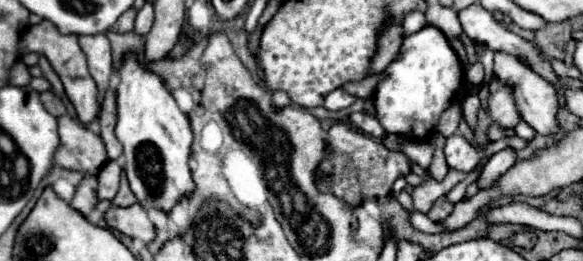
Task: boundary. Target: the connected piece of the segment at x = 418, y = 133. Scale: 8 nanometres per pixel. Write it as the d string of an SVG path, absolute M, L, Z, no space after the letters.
M425 26L423 30L407 36L401 44L401 52L401 58L387 66L385 78L377 86L377 118L387 134L403 134L423 140L433 130L437 118L449 106L449 100L463 82L461 62L451 50L445 34L435 26Z

